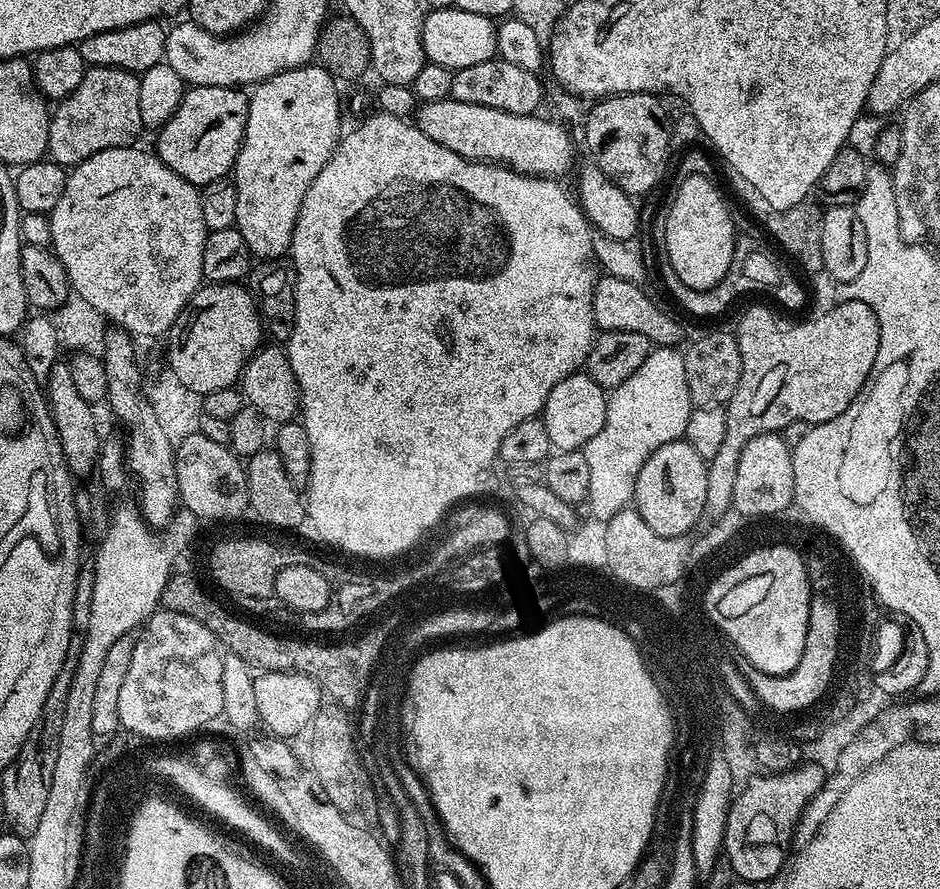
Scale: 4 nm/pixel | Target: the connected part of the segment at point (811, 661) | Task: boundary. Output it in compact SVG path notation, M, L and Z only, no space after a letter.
M828 594L813 595L810 602L810 618L806 626L806 646L802 650L802 658L798 658L798 666L794 666L794 670L781 676L766 674L758 669L749 672L756 690L763 697L768 712L776 707L785 713L799 714L809 708L811 704L817 704L828 695L833 687L832 681L836 675L832 669L832 658L835 656L836 631L842 627L842 620L840 620L840 612L836 609L836 604L830 596Z

